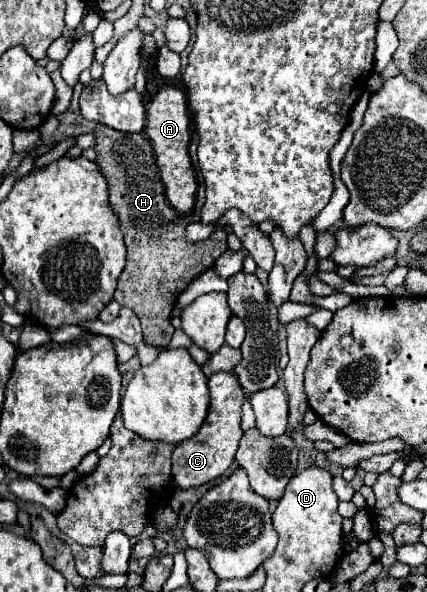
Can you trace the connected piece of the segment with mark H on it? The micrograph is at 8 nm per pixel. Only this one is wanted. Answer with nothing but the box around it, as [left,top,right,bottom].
[92,126,228,348]

